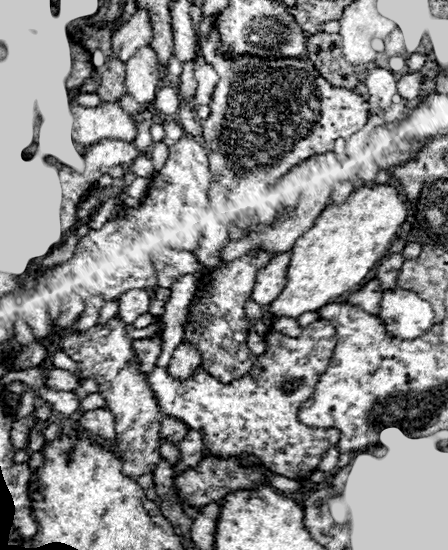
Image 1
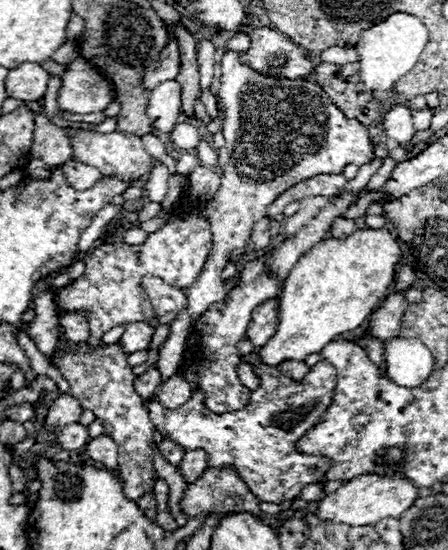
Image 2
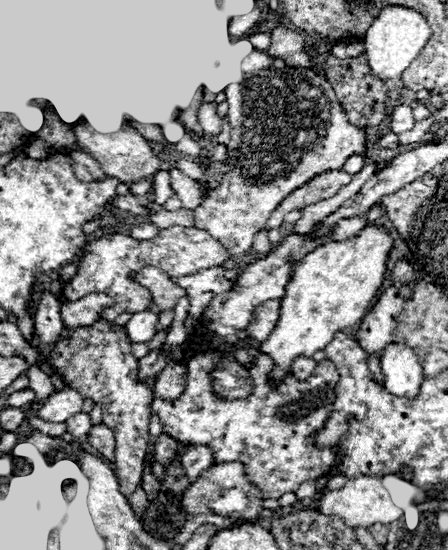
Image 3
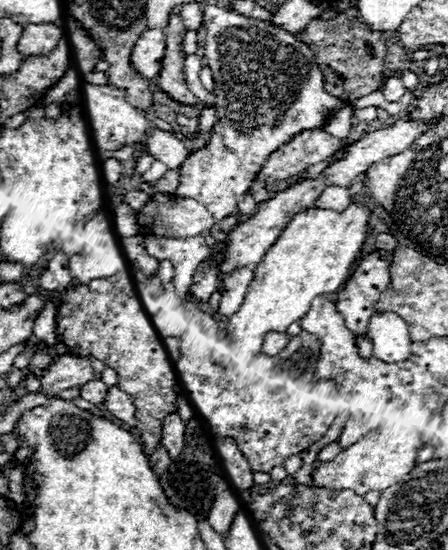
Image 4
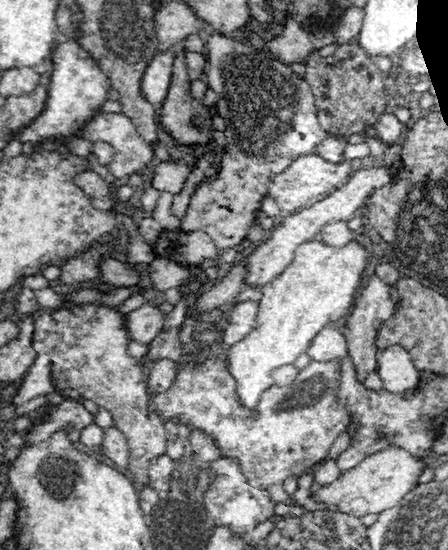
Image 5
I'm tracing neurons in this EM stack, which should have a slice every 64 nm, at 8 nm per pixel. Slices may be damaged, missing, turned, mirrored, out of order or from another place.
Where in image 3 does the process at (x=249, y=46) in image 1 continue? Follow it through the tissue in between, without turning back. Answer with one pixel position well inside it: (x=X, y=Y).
(x=286, y=44)

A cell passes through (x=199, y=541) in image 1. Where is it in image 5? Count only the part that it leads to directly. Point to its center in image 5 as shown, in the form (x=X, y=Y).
(x=224, y=548)

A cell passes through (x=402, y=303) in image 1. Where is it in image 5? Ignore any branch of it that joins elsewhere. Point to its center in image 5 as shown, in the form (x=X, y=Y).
(x=398, y=374)

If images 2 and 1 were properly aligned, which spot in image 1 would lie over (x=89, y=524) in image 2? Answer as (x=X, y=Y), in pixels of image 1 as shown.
(x=87, y=493)

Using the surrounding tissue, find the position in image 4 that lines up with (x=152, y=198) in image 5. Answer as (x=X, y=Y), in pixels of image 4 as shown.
(x=144, y=169)

